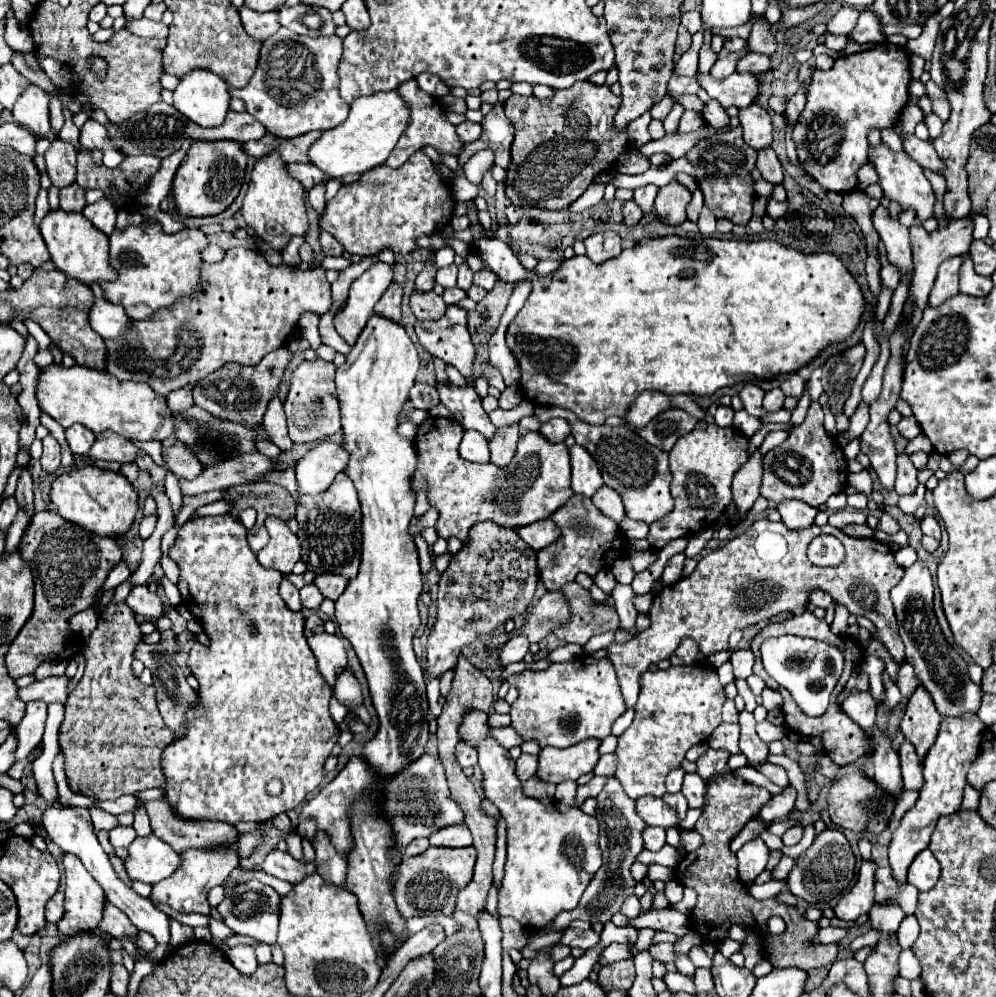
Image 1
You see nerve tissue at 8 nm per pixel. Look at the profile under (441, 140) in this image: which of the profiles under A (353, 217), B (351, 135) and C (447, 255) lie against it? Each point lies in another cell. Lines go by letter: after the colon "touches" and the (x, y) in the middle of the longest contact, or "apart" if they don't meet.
A: touches (403, 163)
B: touches (405, 127)
C: apart

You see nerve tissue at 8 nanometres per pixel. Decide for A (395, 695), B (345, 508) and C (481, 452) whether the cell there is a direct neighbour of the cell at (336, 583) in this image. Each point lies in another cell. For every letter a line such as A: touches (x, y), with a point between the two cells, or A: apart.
A: touches (343, 591)
B: touches (333, 574)
C: apart

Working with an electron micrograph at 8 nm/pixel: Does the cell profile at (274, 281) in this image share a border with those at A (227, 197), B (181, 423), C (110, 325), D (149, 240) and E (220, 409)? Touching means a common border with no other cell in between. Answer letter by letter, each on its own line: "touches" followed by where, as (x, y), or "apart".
A: apart
B: touches (136, 381)
C: touches (120, 334)
D: touches (176, 300)
E: touches (240, 364)

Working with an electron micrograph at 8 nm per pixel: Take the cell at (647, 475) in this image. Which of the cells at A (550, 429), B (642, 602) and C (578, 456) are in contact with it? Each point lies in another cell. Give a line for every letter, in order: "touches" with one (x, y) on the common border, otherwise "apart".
A: touches (563, 418)
B: apart
C: touches (594, 459)

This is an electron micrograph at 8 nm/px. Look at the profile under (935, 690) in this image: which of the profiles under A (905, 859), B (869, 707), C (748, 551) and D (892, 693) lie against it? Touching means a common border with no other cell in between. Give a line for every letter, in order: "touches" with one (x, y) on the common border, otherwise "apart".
A: touches (959, 717)
B: apart
C: touches (896, 618)
D: apart

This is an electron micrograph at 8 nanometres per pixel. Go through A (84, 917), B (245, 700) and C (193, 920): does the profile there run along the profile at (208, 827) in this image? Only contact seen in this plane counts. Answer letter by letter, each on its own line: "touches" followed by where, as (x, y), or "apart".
A: apart
B: touches (195, 818)
C: apart

